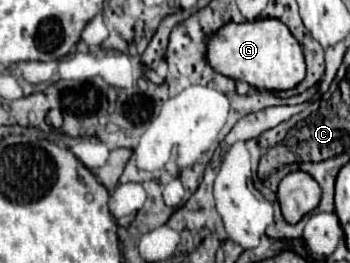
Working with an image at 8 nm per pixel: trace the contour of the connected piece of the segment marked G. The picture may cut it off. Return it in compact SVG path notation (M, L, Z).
M280 19L228 23L228 27L222 27L212 39L208 39L208 63L212 63L222 75L246 81L260 91L292 89L306 75L302 47Z

